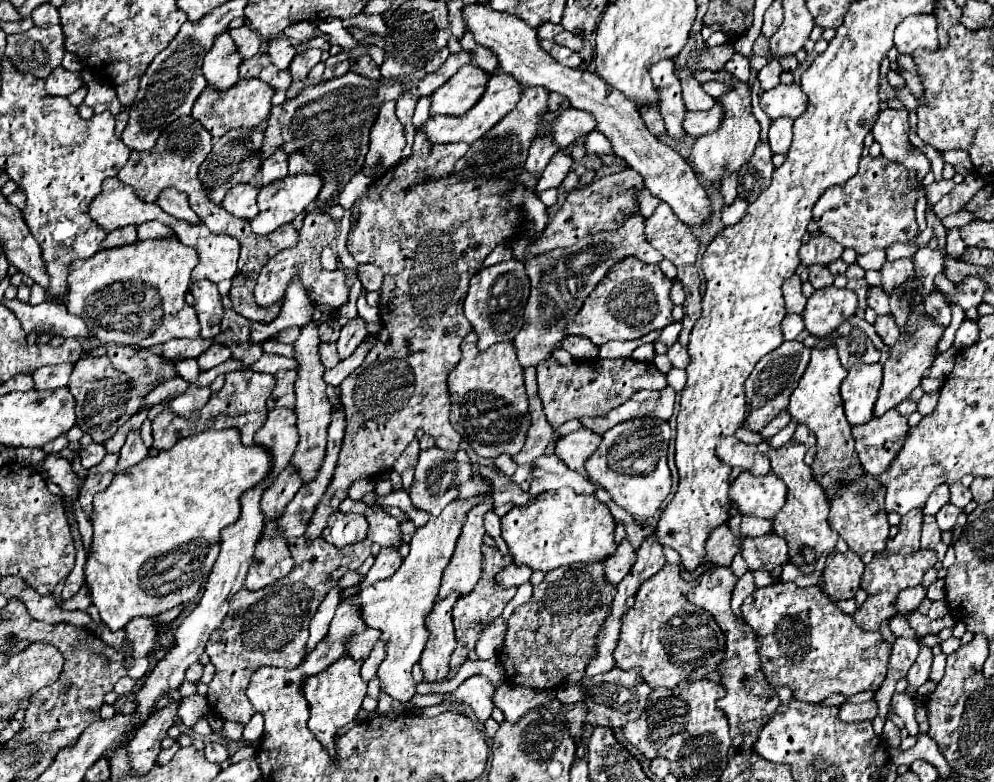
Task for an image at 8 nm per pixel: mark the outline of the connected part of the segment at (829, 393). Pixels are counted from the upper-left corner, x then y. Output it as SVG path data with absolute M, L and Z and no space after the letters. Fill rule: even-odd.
M828 345L824 349L812 349L810 365L806 367L806 373L802 375L798 387L794 389L788 405L792 419L808 425L818 439L816 443L818 453L812 465L812 473L814 479L818 479L818 483L826 489L828 497L834 497L834 485L838 485L838 481L854 481L864 473L858 453L856 449L852 449L854 443L852 425L846 421L844 409L840 409L842 407L840 383L844 381L846 373L848 371L842 367L834 345Z

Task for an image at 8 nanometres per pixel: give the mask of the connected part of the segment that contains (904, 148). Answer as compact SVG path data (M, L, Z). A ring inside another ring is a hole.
M880 109L872 127L874 141L880 143L882 155L890 161L902 161L908 169L914 169L918 179L930 171L930 161L918 149L910 149L908 141L908 111L906 109Z

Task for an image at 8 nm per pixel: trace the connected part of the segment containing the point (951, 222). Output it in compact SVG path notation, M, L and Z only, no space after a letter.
M958 211L958 213L954 213L954 215L948 215L946 219L942 219L942 225L946 227L946 229L952 229L952 227L964 227L964 225L968 225L968 223L972 223L972 221L976 221L976 215L972 213L972 211Z

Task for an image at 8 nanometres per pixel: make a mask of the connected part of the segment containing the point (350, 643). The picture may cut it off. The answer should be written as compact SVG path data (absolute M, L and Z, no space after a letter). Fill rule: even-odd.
M366 627L362 633L358 635L352 635L346 639L346 653L358 661L358 659L366 659L370 655L370 649L376 645L376 641L380 639L380 633L376 629L370 629Z

